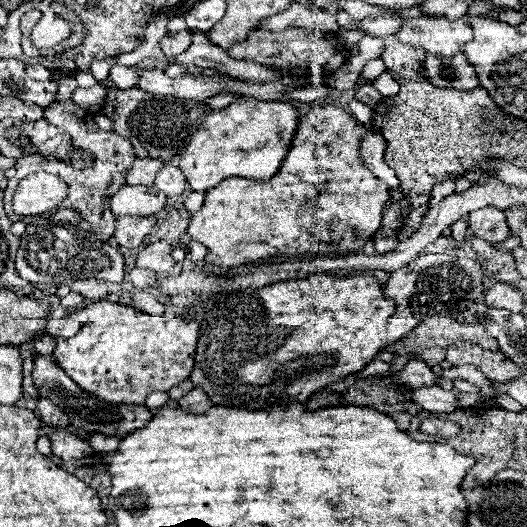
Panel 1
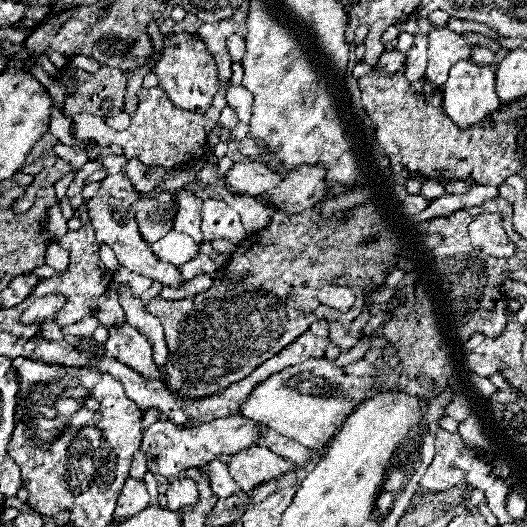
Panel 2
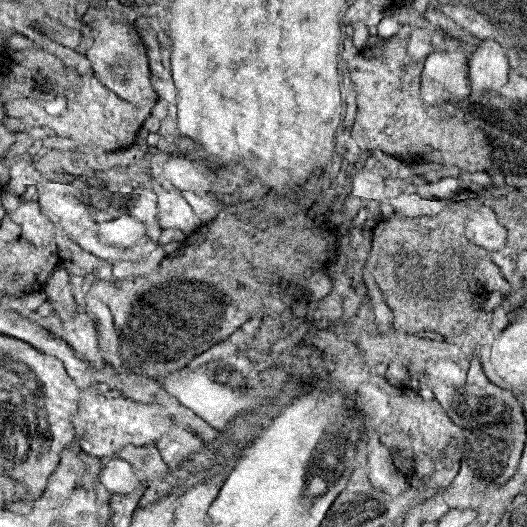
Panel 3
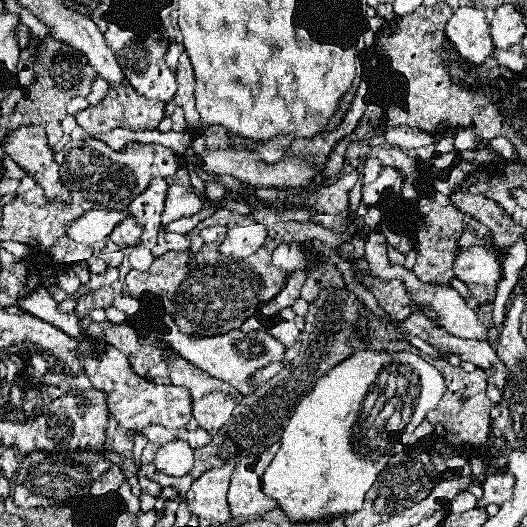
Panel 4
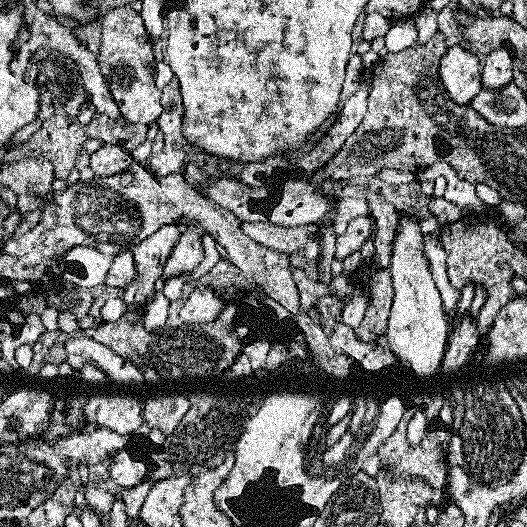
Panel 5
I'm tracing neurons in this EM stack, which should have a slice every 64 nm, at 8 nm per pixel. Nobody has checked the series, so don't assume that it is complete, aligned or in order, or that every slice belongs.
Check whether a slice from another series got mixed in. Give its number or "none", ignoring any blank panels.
1

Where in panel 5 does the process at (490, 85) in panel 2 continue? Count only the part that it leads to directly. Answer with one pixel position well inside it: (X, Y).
(460, 73)

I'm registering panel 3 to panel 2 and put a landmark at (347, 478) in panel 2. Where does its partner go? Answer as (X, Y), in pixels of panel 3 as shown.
(271, 479)

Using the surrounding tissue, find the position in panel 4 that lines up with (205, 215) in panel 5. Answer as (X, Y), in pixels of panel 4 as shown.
(228, 187)

